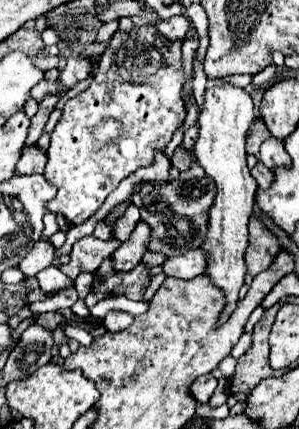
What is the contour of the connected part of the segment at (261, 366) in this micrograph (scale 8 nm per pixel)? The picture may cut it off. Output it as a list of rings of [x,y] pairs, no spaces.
[[[276,306],[268,308],[262,316],[262,320],[254,326],[252,332],[252,346],[248,348],[248,352],[244,356],[238,358],[238,366],[236,372],[230,380],[230,394],[238,400],[244,402],[248,398],[248,394],[264,380],[274,376],[274,370],[270,368],[268,362],[268,334],[272,328],[272,322],[276,318]]]

